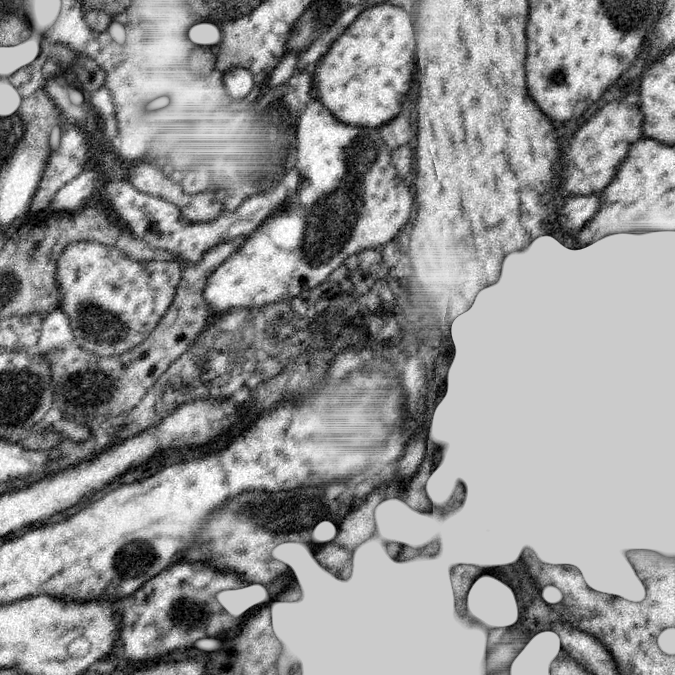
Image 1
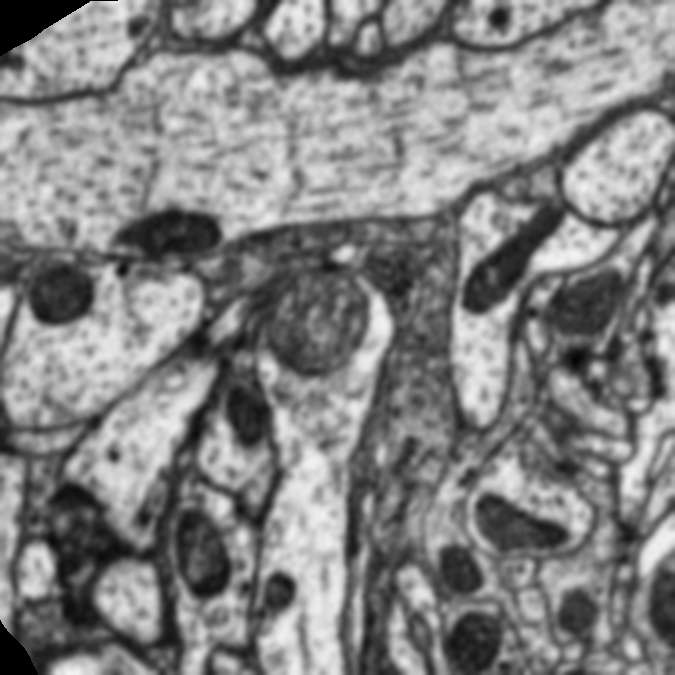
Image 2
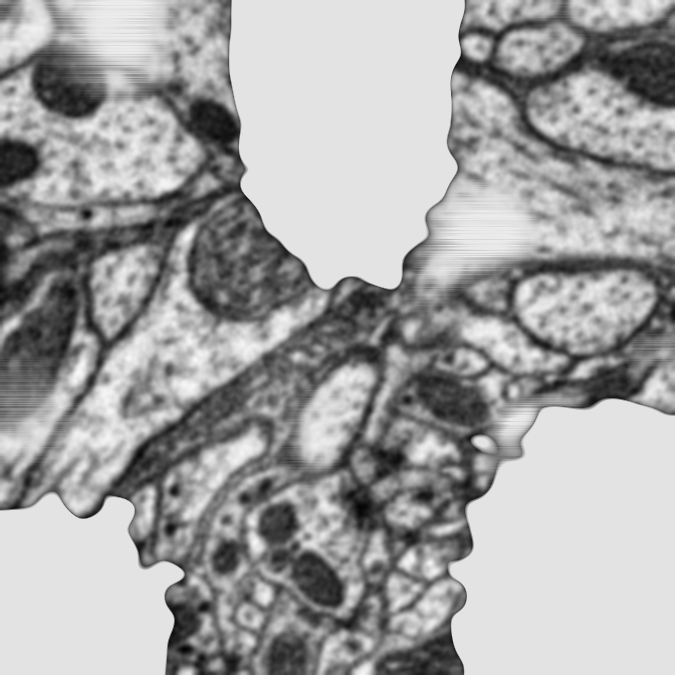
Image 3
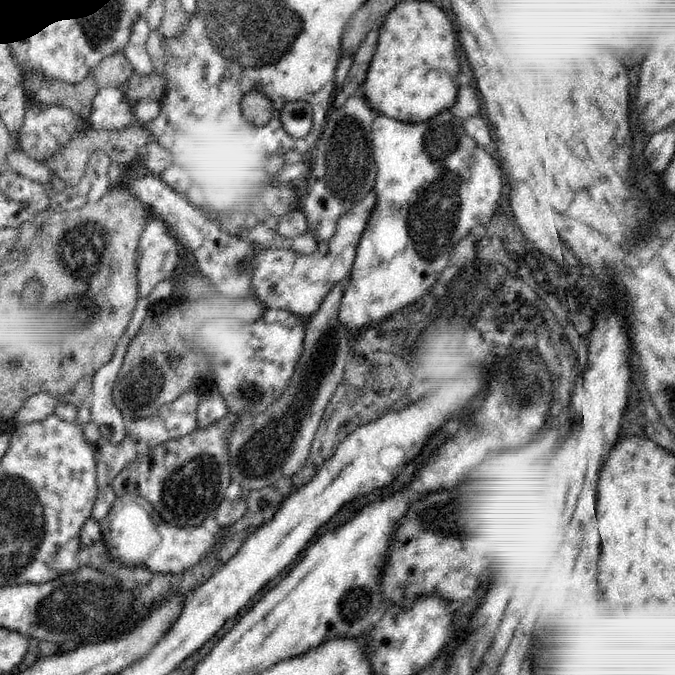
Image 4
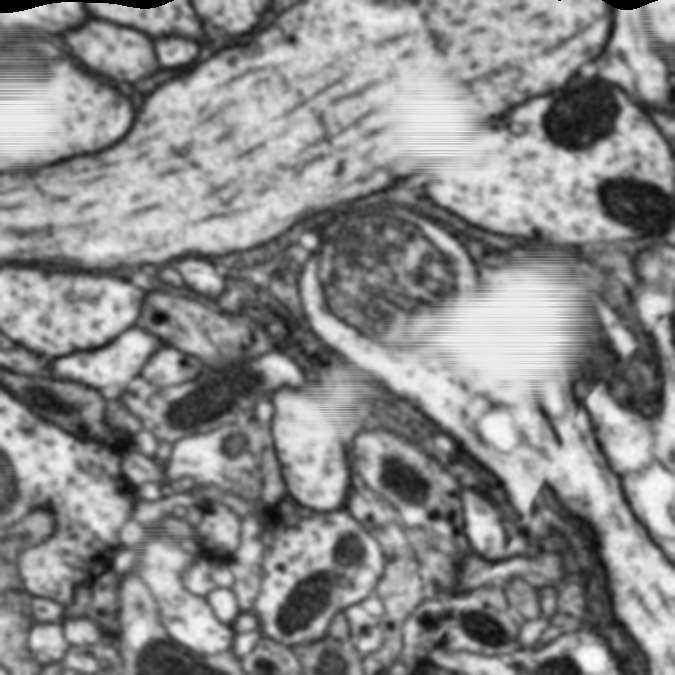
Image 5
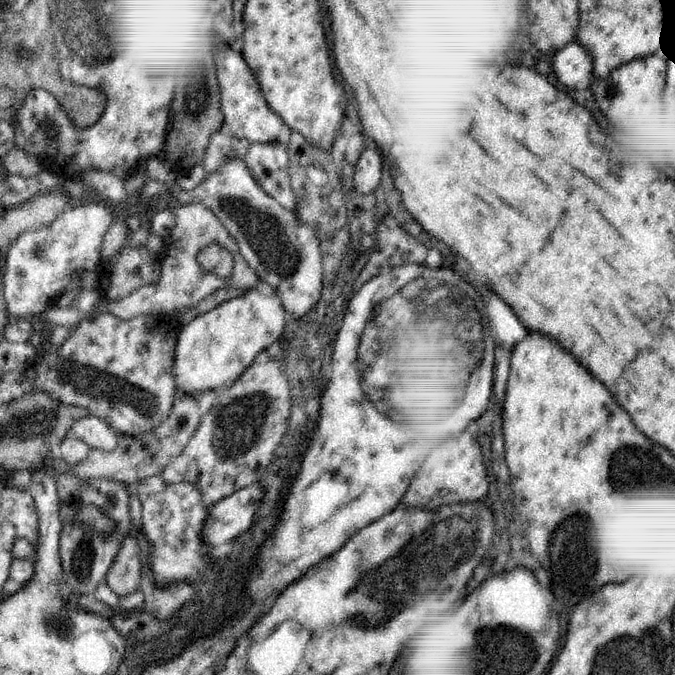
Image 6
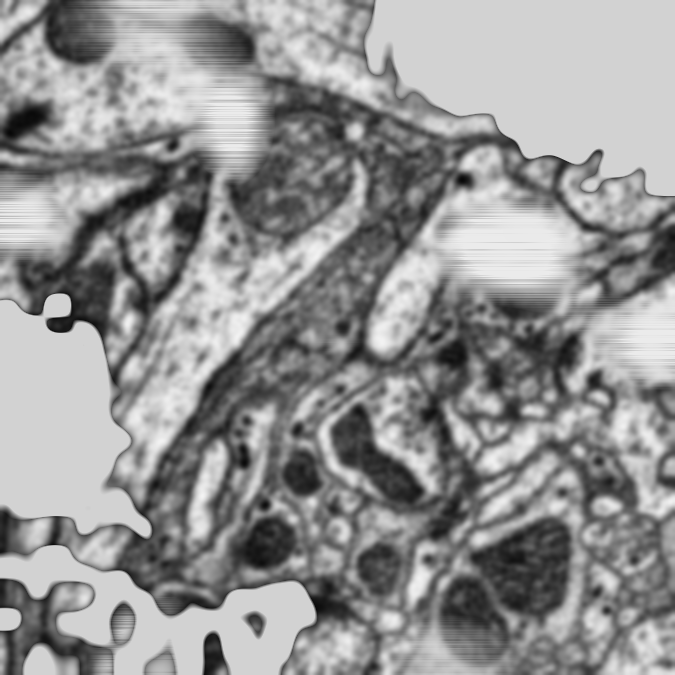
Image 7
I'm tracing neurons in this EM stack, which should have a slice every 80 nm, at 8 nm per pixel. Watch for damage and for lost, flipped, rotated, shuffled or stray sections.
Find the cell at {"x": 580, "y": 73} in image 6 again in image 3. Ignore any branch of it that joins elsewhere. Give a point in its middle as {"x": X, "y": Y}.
{"x": 474, "y": 49}

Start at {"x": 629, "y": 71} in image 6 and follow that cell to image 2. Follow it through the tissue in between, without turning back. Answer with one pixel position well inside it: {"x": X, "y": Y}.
{"x": 294, "y": 29}

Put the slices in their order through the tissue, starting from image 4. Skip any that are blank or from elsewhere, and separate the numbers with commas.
4, 1, 2, 7, 3, 5, 6

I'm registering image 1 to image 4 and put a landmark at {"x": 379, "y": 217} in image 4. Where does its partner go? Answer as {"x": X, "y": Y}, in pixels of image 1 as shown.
{"x": 281, "y": 202}

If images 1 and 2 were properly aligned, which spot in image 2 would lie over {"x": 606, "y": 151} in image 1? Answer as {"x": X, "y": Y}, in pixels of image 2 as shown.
{"x": 412, "y": 5}

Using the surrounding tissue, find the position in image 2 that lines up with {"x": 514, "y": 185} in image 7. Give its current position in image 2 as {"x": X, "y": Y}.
{"x": 518, "y": 219}

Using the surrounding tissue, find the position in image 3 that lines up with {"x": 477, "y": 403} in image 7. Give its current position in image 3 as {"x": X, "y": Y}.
{"x": 407, "y": 508}

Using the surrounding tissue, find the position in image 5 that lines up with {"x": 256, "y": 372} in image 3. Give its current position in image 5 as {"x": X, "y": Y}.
{"x": 380, "y": 397}

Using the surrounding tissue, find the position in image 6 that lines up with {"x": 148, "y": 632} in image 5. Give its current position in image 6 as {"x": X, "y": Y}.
{"x": 9, "y": 240}

